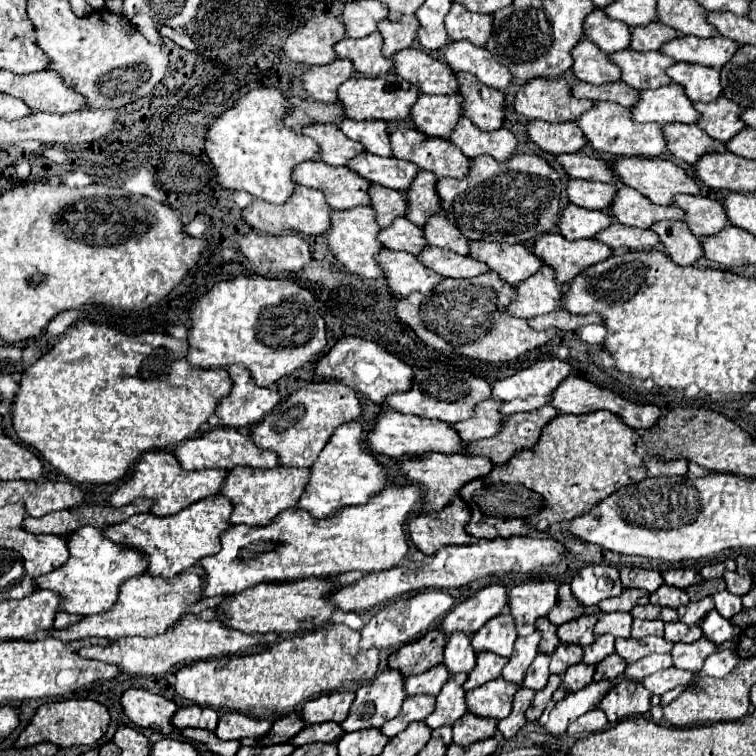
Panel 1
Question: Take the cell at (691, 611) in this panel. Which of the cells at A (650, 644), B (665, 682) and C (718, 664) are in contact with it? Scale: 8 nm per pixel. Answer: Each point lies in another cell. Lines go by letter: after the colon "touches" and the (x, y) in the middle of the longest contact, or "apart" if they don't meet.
A: apart
B: apart
C: apart

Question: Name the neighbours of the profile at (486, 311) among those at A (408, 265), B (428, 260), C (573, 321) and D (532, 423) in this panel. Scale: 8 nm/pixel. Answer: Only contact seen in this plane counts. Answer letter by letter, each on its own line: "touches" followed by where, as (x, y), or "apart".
A: touches (422, 292)
B: touches (465, 277)
C: touches (543, 329)
D: apart

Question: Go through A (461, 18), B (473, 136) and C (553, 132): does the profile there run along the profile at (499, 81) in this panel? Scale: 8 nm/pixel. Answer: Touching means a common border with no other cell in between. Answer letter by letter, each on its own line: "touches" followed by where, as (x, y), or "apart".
A: touches (468, 41)
B: apart
C: apart

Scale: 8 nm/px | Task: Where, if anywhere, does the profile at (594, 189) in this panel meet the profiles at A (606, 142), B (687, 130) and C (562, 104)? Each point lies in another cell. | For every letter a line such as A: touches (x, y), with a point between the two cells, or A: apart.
A: apart
B: apart
C: apart

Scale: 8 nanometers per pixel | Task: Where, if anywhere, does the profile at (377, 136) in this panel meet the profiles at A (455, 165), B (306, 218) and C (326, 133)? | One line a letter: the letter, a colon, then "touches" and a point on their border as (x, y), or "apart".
A: touches (389, 145)
B: apart
C: touches (350, 138)

